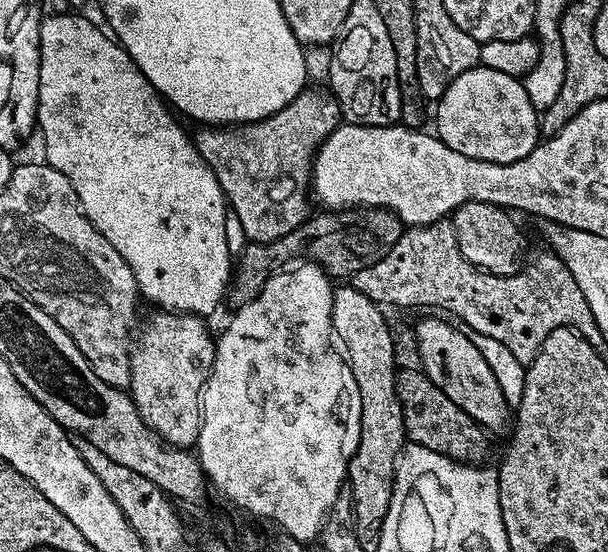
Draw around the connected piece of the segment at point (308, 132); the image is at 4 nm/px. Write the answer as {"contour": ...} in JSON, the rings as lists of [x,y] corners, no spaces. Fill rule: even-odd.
{"contour":[[[304,87],[297,98],[289,102],[289,106],[277,110],[277,114],[264,120],[234,126],[203,126],[198,129],[199,133],[194,133],[195,149],[201,158],[205,158],[209,170],[213,170],[229,208],[236,212],[250,243],[277,242],[285,238],[285,234],[297,230],[297,226],[309,218],[307,196],[309,200],[311,166],[315,152],[325,142],[327,135],[341,123],[339,103],[335,100],[335,95],[326,87],[311,87]]]}

